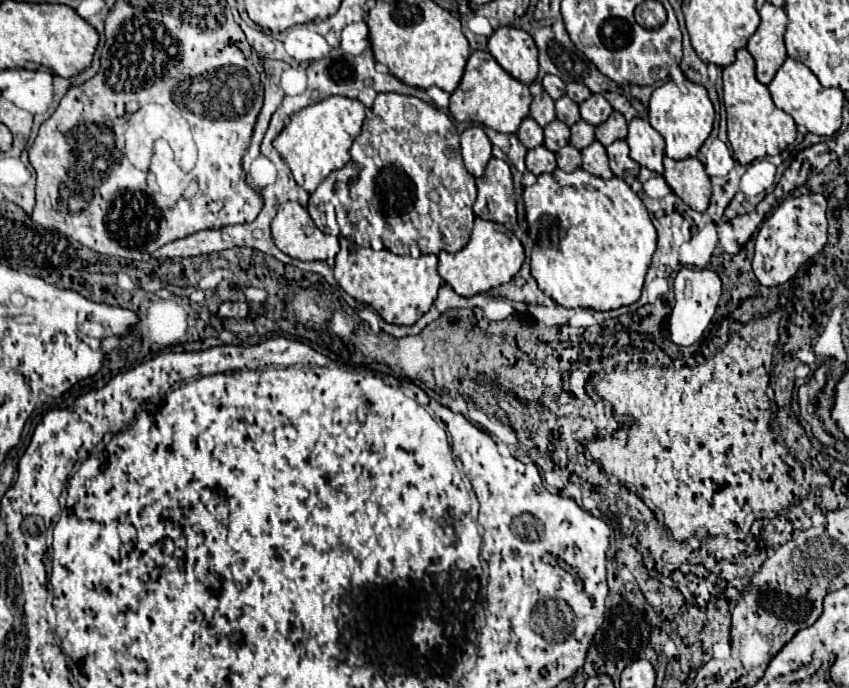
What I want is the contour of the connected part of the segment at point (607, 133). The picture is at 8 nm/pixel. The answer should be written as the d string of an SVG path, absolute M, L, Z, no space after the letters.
M612 112L606 122L596 126L596 140L602 146L610 146L614 140L622 140L628 134L628 122L620 112Z

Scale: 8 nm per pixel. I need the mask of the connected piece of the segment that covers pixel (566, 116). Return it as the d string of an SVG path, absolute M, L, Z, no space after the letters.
M562 96L556 102L556 118L562 120L566 126L572 126L580 120L580 108L576 102L572 102L568 96Z

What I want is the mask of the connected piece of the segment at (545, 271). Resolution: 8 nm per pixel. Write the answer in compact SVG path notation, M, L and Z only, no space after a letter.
M556 168L554 172L550 174L542 174L538 176L536 184L524 188L524 204L526 204L526 220L528 220L528 234L534 242L532 246L532 254L530 254L530 266L532 266L532 276L534 280L538 282L540 290L550 296L556 304L564 306L564 308L592 308L592 310L614 310L614 308L622 308L622 306L630 306L634 302L640 300L640 292L642 292L642 286L644 286L644 276L652 264L652 256L656 252L656 228L648 216L648 210L646 206L642 204L642 200L638 198L638 194L620 178L610 178L610 180L604 180L604 178L598 178L598 176L592 176L588 174L586 170L582 168L576 168L574 172L566 174L562 172L560 168Z

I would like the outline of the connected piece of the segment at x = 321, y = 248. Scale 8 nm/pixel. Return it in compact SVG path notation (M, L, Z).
M284 202L272 220L274 244L296 260L332 260L338 250L338 238L316 228L306 208L298 202Z

